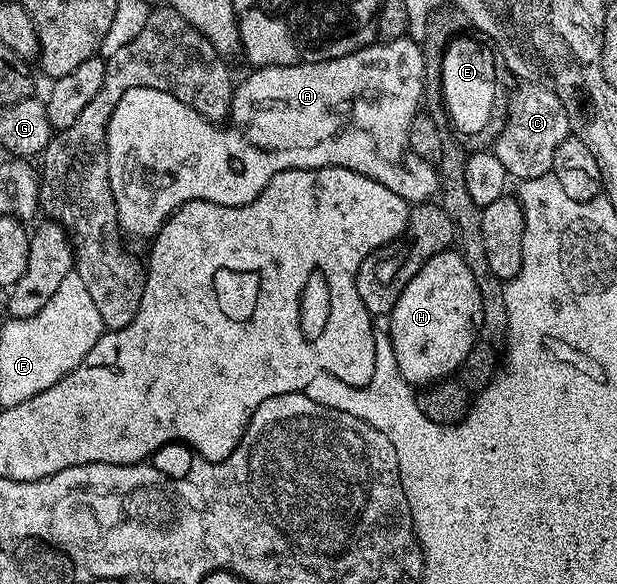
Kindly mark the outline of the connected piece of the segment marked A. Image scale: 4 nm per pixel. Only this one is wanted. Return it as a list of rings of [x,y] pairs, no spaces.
[[[406,35],[394,41],[381,41],[363,47],[351,55],[343,55],[339,59],[330,61],[301,61],[296,65],[268,65],[262,69],[254,68],[250,77],[240,78],[239,84],[233,91],[233,102],[229,108],[227,123],[214,123],[199,115],[187,103],[175,99],[167,91],[159,91],[155,87],[131,87],[131,91],[123,91],[123,99],[115,103],[115,111],[107,123],[107,175],[109,176],[109,190],[115,199],[117,224],[124,236],[156,237],[165,220],[171,216],[179,205],[188,201],[206,201],[219,203],[223,207],[239,207],[251,203],[271,183],[275,175],[292,169],[346,169],[355,171],[367,179],[375,179],[375,183],[383,183],[387,191],[395,191],[395,195],[410,203],[425,203],[436,198],[439,193],[438,170],[434,162],[419,159],[415,151],[409,149],[409,132],[411,119],[419,112],[424,98],[424,59],[421,46],[412,36]]]

